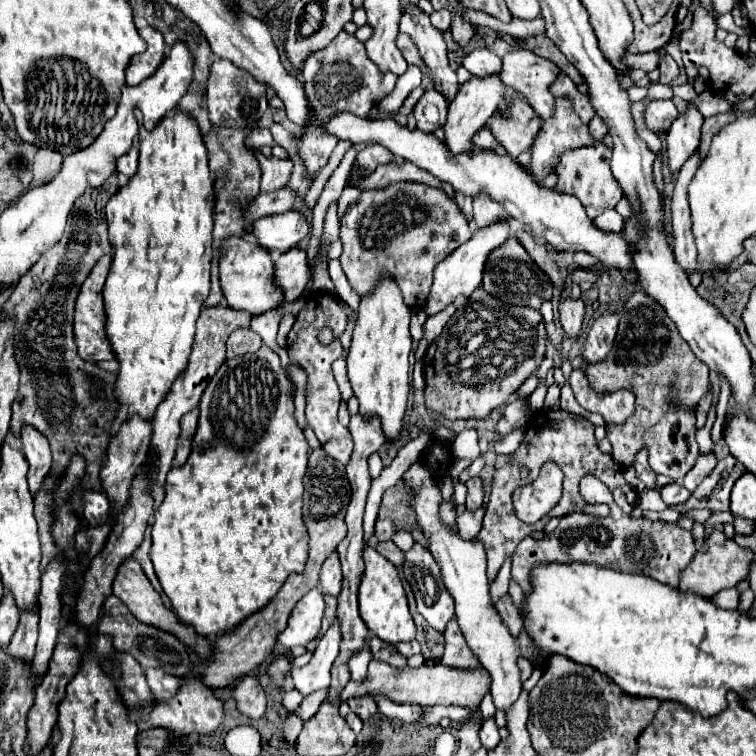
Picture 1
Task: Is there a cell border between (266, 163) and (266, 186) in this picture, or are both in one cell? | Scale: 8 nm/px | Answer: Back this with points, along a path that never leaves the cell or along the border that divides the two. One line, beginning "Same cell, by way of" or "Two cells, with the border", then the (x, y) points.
Same cell, by way of (269, 175)

